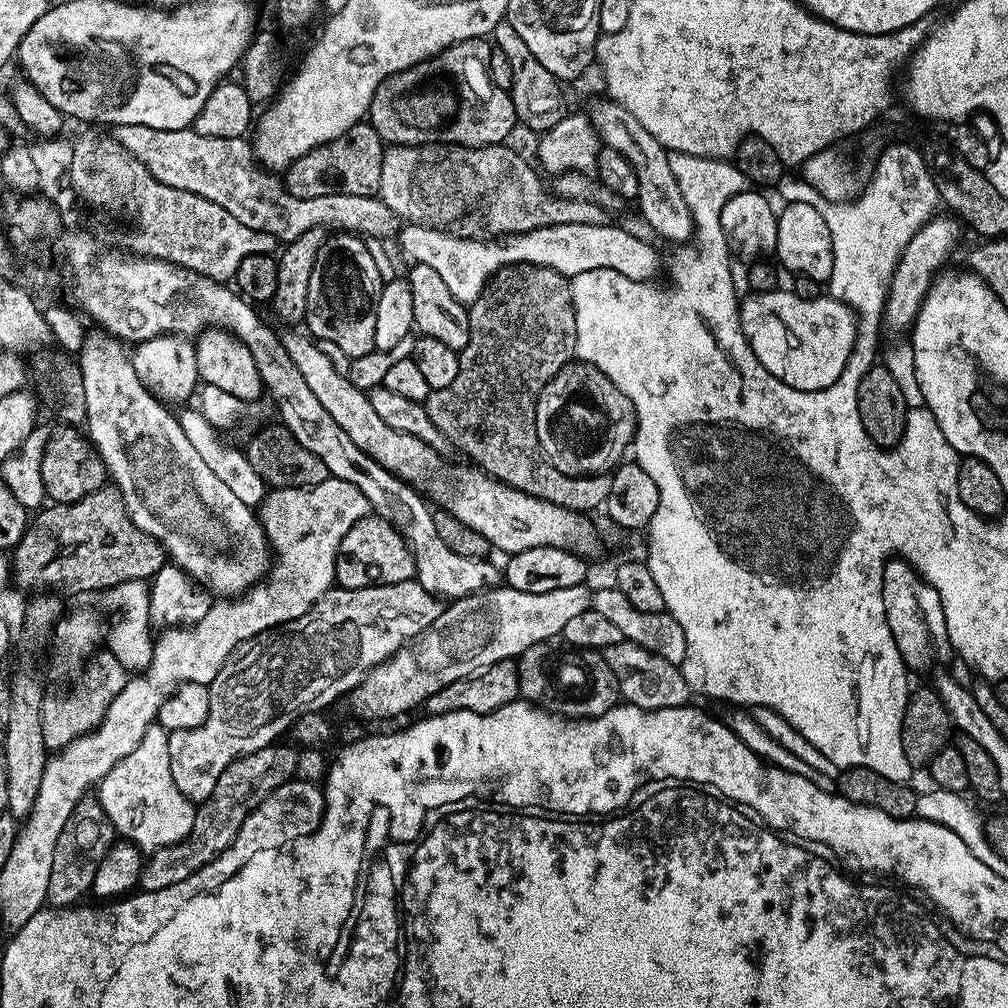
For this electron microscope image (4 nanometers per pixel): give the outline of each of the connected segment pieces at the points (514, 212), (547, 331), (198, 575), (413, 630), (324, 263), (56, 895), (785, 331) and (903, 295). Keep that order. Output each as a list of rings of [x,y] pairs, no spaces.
[[[507,143],[485,148],[467,148],[457,144],[394,144],[384,149],[379,200],[397,218],[408,224],[446,230],[452,236],[485,240],[512,233],[530,232],[555,224],[598,226],[609,223],[609,209],[593,200],[575,200],[557,196],[540,185],[541,173],[531,168]]]
[[[517,263],[500,267],[496,272],[495,279],[470,304],[468,308],[468,325],[470,326],[470,342],[466,342],[466,346],[458,354],[460,357],[458,378],[454,378],[454,382],[450,382],[450,386],[433,388],[428,393],[426,407],[430,414],[430,422],[434,422],[434,426],[438,426],[438,430],[444,435],[445,441],[449,445],[454,444],[460,451],[465,452],[469,456],[465,457],[475,467],[483,470],[488,476],[492,476],[496,480],[501,480],[503,484],[508,484],[512,488],[522,490],[527,496],[549,500],[554,506],[562,506],[571,512],[592,514],[595,508],[603,509],[607,505],[608,495],[610,494],[610,486],[612,485],[611,475],[567,476],[566,474],[562,474],[562,470],[555,468],[544,457],[544,451],[538,442],[538,434],[536,433],[536,403],[538,402],[538,394],[542,394],[546,382],[550,382],[550,378],[554,378],[554,374],[558,374],[558,370],[562,370],[562,366],[569,364],[573,357],[576,356],[576,319],[574,318],[572,285],[569,277],[563,276],[558,270],[547,268],[546,266],[538,266],[537,264]]]
[[[103,330],[92,331],[85,335],[84,343],[78,348],[78,363],[86,388],[86,436],[119,492],[132,524],[160,541],[167,559],[184,569],[197,585],[205,584],[203,587],[209,593],[220,598],[235,598],[247,592],[253,584],[267,577],[274,560],[257,513],[236,498],[233,491],[206,466],[201,455],[194,450],[193,443],[186,438],[179,419],[173,414],[171,416],[166,410],[168,408],[140,381],[129,349]]]
[[[413,578],[406,582],[398,582],[397,584],[371,584],[368,588],[341,588],[333,587],[331,592],[325,594],[312,609],[306,614],[302,614],[302,618],[294,618],[290,622],[280,624],[276,628],[270,629],[269,632],[258,634],[248,643],[240,645],[232,652],[232,656],[222,666],[222,670],[218,670],[218,674],[212,679],[212,683],[207,685],[208,689],[208,713],[206,720],[202,722],[202,726],[198,726],[194,730],[174,730],[168,733],[168,749],[170,750],[170,774],[174,774],[174,786],[178,786],[178,790],[182,790],[185,801],[203,802],[212,796],[214,786],[218,782],[218,778],[222,778],[222,774],[226,770],[226,766],[230,766],[240,756],[246,754],[254,754],[258,750],[268,747],[269,744],[275,744],[281,739],[280,736],[284,731],[291,729],[296,721],[307,712],[320,712],[324,710],[327,704],[332,704],[336,699],[343,697],[345,694],[358,687],[360,683],[368,677],[372,669],[378,665],[384,664],[391,656],[394,655],[399,648],[403,648],[406,642],[415,641],[420,633],[424,632],[440,617],[442,604],[437,597],[430,595],[427,590],[421,586],[420,581]]]
[[[356,234],[329,235],[318,250],[308,291],[307,331],[316,340],[334,342],[351,357],[366,355],[376,346],[374,320],[382,279],[371,250],[363,243],[367,244]]]
[[[92,794],[83,796],[67,819],[54,848],[47,899],[53,909],[63,910],[79,905],[83,901],[80,899],[91,893],[94,874],[98,874],[98,866],[102,858],[106,858],[117,836],[117,830],[102,810],[99,799]]]
[[[791,290],[758,292],[745,297],[745,300],[743,297],[739,301],[742,334],[746,342],[750,342],[750,350],[754,350],[758,362],[762,362],[762,366],[766,366],[766,370],[774,374],[774,378],[786,382],[786,386],[794,390],[803,392],[822,390],[838,382],[838,374],[842,374],[854,350],[856,337],[856,313],[847,304],[835,300],[830,294],[822,294],[813,300],[798,298]]]
[[[937,214],[924,224],[922,230],[918,230],[918,234],[914,234],[911,242],[904,247],[900,261],[896,263],[896,269],[888,284],[888,298],[884,303],[884,324],[896,332],[907,333],[915,324],[916,316],[920,313],[922,302],[932,288],[933,280],[943,269],[940,267],[951,258],[952,251],[960,240],[961,221],[951,215],[948,216]]]

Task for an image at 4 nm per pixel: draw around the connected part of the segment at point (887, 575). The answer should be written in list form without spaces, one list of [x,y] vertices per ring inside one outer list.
[[[903,558],[889,559],[884,565],[884,617],[890,626],[890,634],[894,634],[898,654],[902,654],[909,669],[928,668],[935,660],[946,659],[948,652],[950,656],[950,641],[942,598],[938,590],[934,590],[934,586],[930,586],[930,582],[926,582],[924,577]]]

